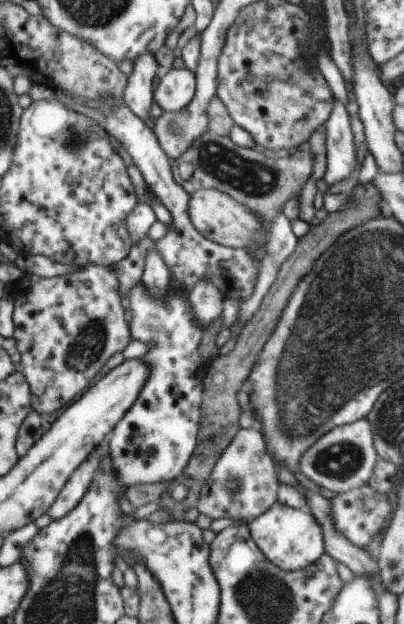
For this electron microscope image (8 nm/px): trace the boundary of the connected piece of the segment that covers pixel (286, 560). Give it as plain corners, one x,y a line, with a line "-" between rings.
275,502
263,515
247,525
252,538
268,559
283,571
297,571
312,566
326,553
324,529
312,512

